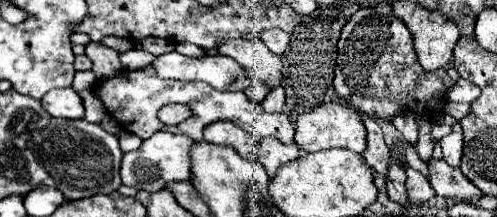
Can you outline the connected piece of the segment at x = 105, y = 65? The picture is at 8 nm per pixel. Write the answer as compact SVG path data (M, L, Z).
M89 43L85 47L85 55L93 61L93 73L97 79L111 79L111 75L121 73L121 63L119 63L119 53L101 45L101 43Z

